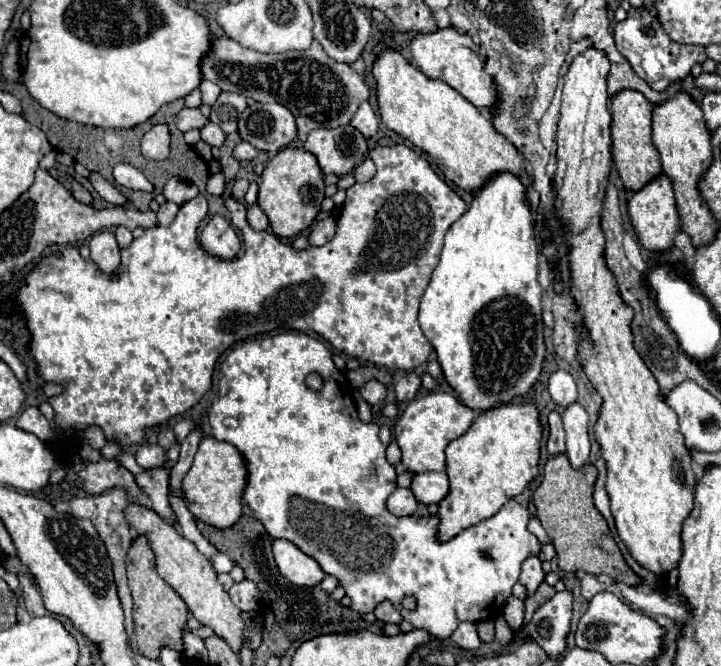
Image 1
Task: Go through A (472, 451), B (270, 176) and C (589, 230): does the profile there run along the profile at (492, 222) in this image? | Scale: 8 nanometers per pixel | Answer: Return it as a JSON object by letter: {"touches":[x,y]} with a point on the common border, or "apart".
{"A":{"touches":[498,405]},"B":"apart","C":"apart"}

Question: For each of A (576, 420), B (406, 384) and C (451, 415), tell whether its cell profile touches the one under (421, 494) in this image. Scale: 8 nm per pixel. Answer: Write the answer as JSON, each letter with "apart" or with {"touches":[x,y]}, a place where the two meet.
{"A":"apart","B":"apart","C":{"touches":[428,471]}}

